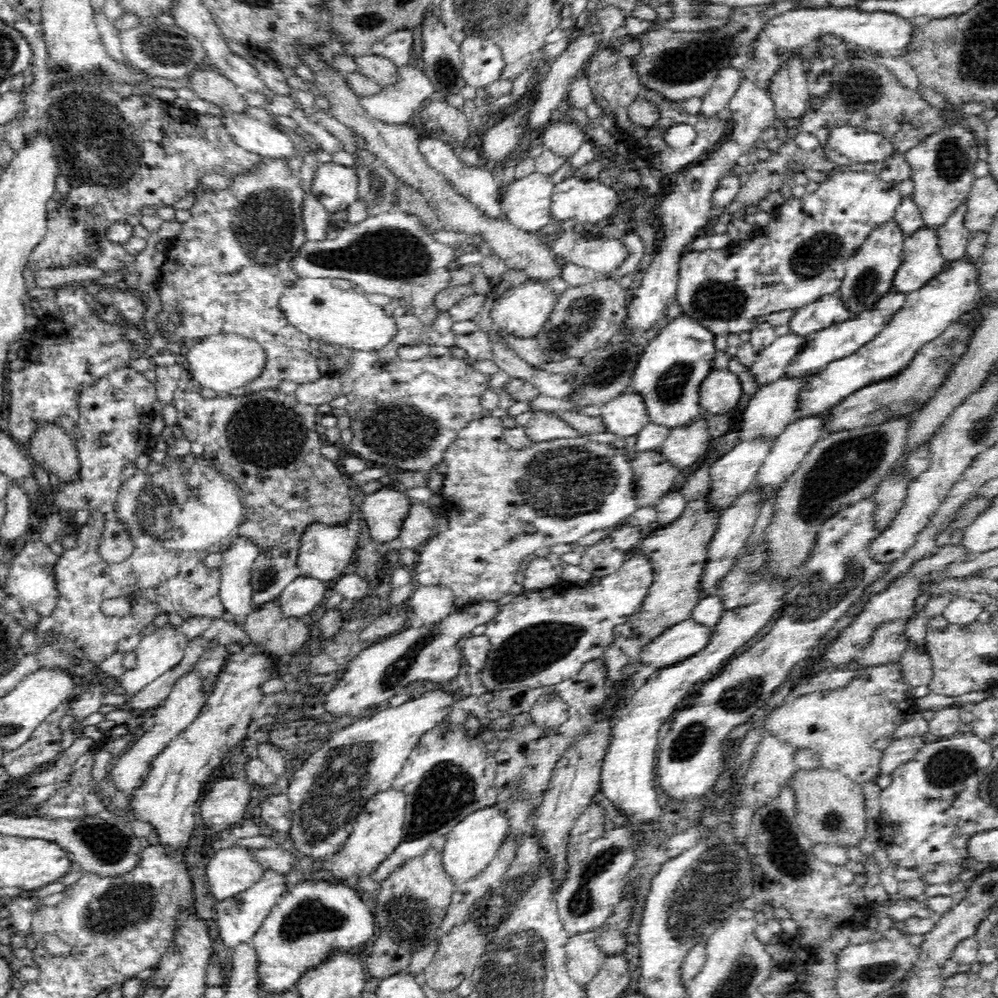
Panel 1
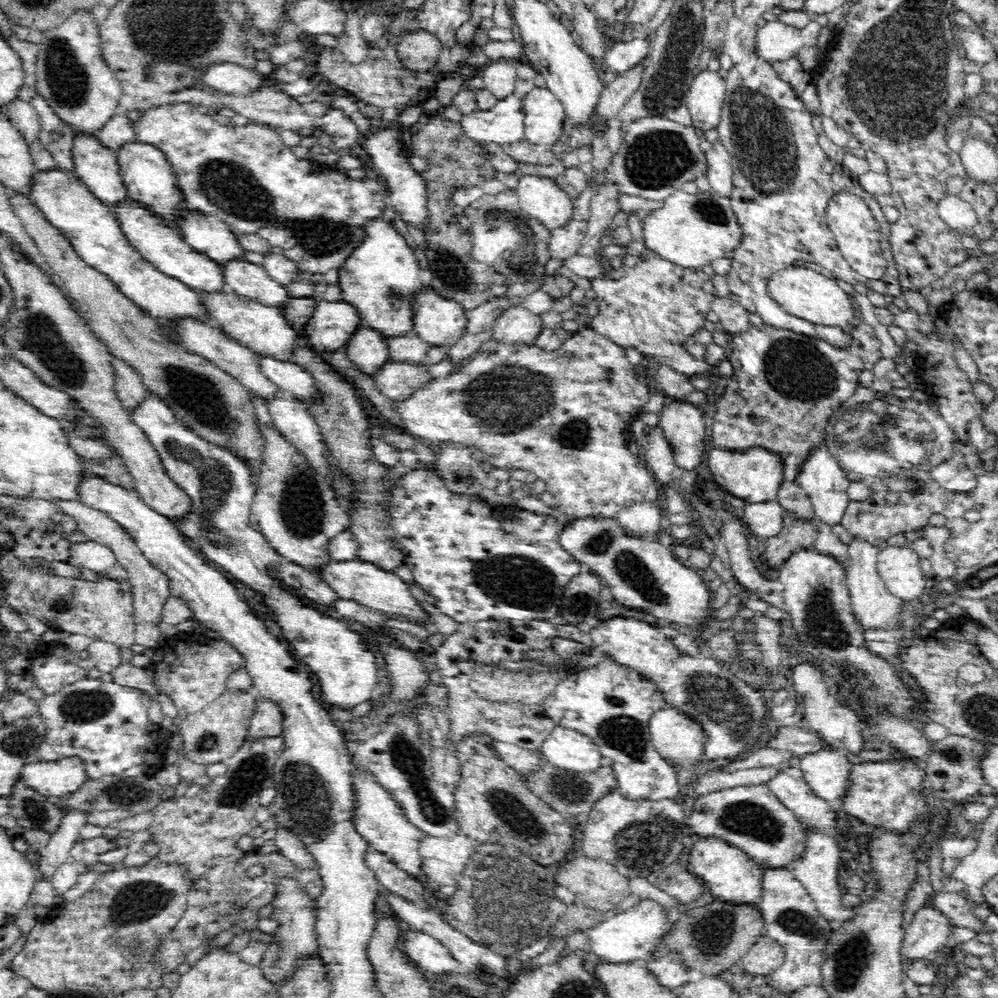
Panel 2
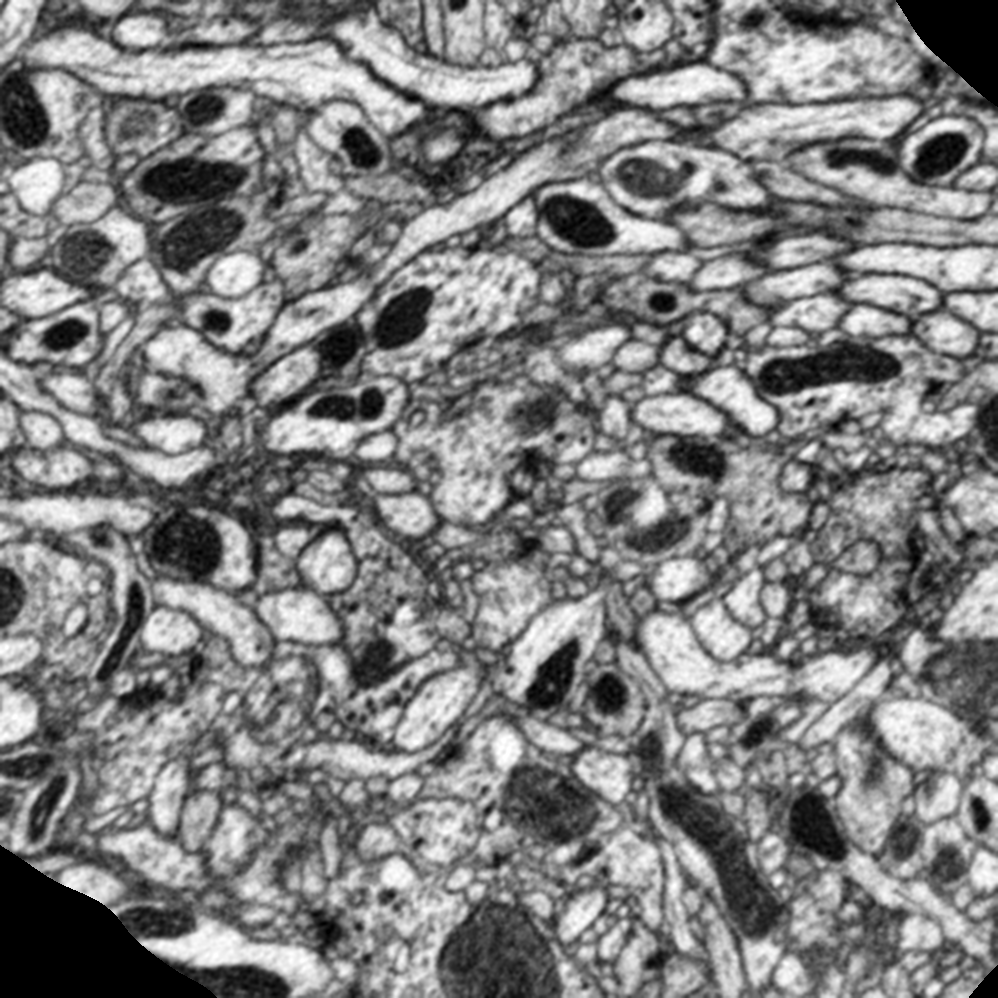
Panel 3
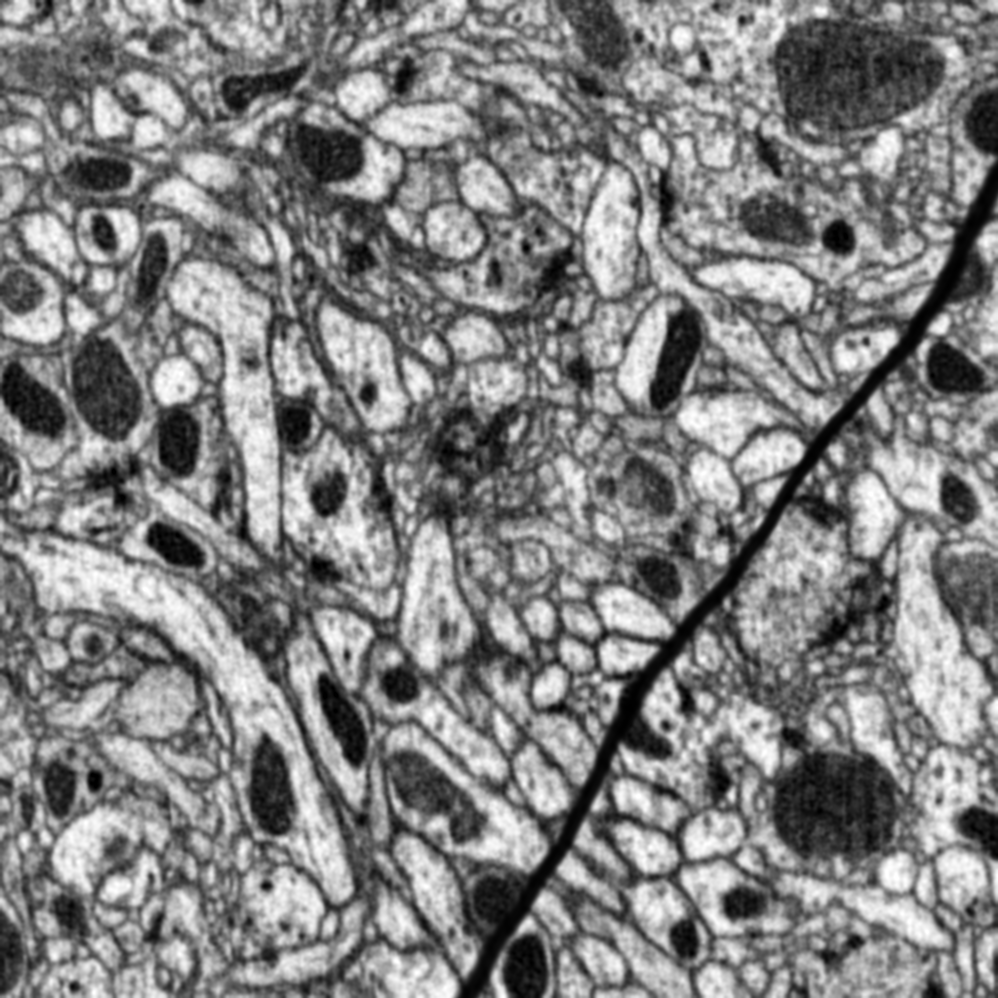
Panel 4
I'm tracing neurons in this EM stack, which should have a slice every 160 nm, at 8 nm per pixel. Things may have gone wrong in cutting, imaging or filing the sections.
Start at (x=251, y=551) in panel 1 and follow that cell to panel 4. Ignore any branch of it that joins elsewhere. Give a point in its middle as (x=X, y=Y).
(x=479, y=186)

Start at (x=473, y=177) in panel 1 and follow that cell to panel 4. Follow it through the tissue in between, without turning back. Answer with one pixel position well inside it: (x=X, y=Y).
(x=879, y=347)

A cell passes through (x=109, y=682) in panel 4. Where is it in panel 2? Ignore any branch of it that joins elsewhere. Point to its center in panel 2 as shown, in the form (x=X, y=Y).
(x=266, y=722)

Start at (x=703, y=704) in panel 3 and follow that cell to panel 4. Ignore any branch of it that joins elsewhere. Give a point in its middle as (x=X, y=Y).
(x=783, y=341)

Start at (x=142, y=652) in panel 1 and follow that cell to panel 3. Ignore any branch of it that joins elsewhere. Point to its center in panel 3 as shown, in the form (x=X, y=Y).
(x=175, y=632)

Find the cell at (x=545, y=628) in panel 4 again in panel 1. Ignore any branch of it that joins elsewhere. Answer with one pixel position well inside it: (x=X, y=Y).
(x=655, y=479)

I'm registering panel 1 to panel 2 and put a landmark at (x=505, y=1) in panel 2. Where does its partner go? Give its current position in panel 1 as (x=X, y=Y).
(x=556, y=75)

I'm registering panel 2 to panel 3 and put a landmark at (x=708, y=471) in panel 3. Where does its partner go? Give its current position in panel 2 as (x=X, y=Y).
(x=446, y=229)

